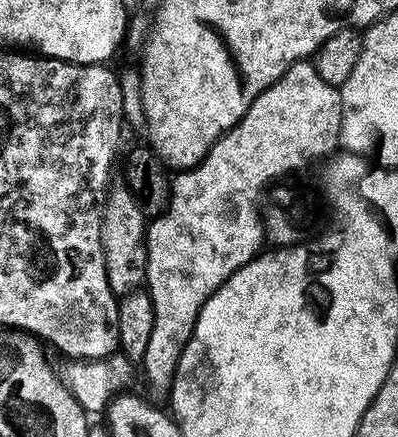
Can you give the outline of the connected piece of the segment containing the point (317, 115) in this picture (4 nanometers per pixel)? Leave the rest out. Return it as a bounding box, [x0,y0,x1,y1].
[140,62,343,396]

